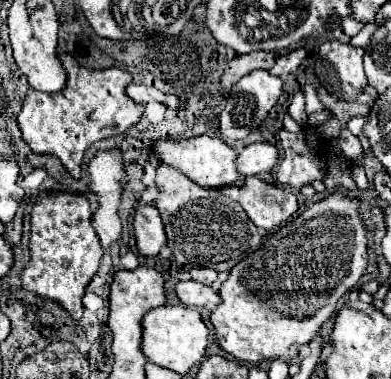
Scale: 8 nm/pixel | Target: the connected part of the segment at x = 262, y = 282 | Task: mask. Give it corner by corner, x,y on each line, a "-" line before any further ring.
336,189
326,199
308,207
302,215
288,221
276,235
262,243
256,253
250,253
238,265
232,267
228,279
220,287
222,303
210,315
218,345
238,361
260,363
264,359
292,361
300,347
306,345
322,327
322,323
334,315
344,295
350,293
368,265
368,231
360,217
360,201
350,199

